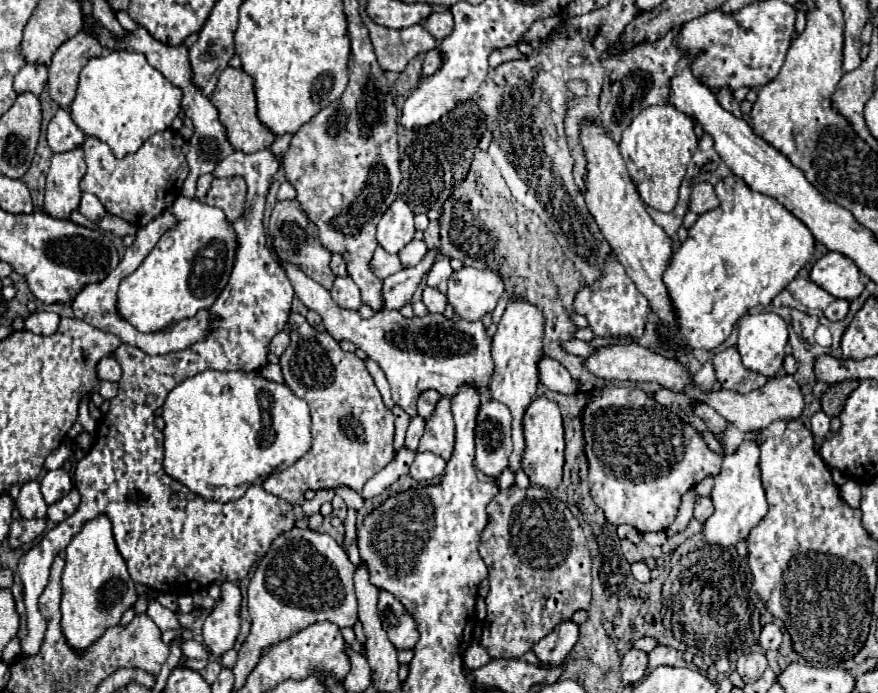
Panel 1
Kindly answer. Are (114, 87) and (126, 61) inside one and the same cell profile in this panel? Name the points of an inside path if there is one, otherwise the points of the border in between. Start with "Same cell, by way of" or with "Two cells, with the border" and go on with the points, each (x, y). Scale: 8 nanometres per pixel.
Same cell, by way of (122, 83)

